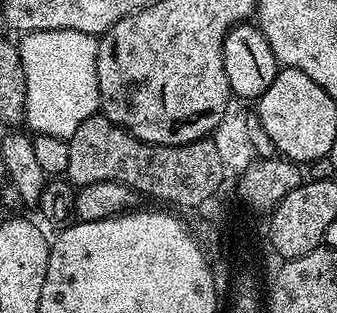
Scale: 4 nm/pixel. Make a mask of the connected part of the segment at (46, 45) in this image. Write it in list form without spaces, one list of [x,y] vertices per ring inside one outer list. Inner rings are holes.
[[[70,29],[30,31],[19,40],[22,69],[26,73],[24,118],[36,135],[67,140],[90,116],[100,111],[98,73],[96,72],[97,36]]]

